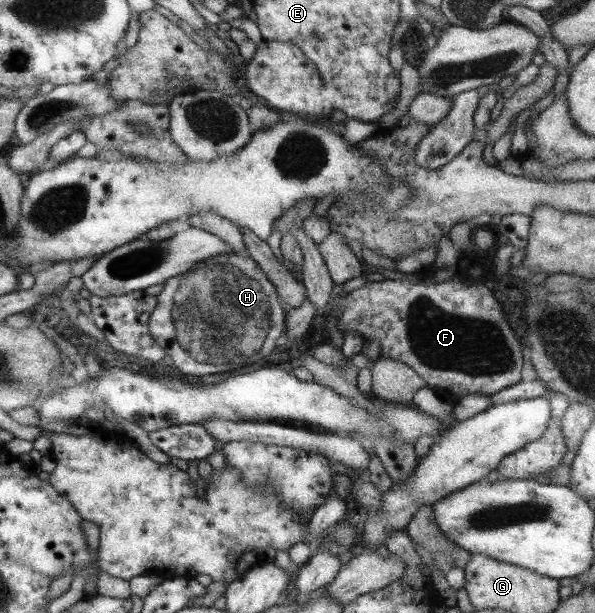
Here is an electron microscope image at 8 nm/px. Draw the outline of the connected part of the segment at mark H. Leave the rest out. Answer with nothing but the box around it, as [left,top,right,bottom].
[149,253,286,375]

